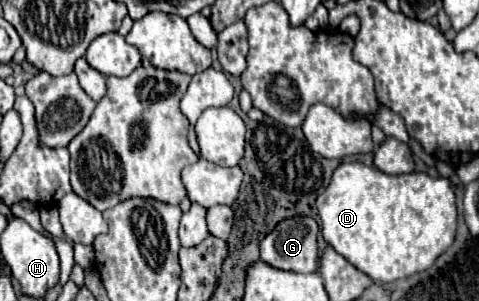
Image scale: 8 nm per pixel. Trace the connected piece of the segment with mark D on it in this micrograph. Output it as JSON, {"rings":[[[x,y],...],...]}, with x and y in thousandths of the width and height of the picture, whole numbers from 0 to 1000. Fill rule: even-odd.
{"rings":[[[910,532],[910,558],[919,571],[914,591],[902,591],[885,571],[814,585],[781,551],[760,551],[752,538],[714,538],[697,565],[697,585],[681,631],[660,664],[668,771],[681,811],[789,944],[810,944],[894,897],[906,864],[939,824],[952,777],[952,658],[935,598],[944,585],[944,558],[923,532]]]}

